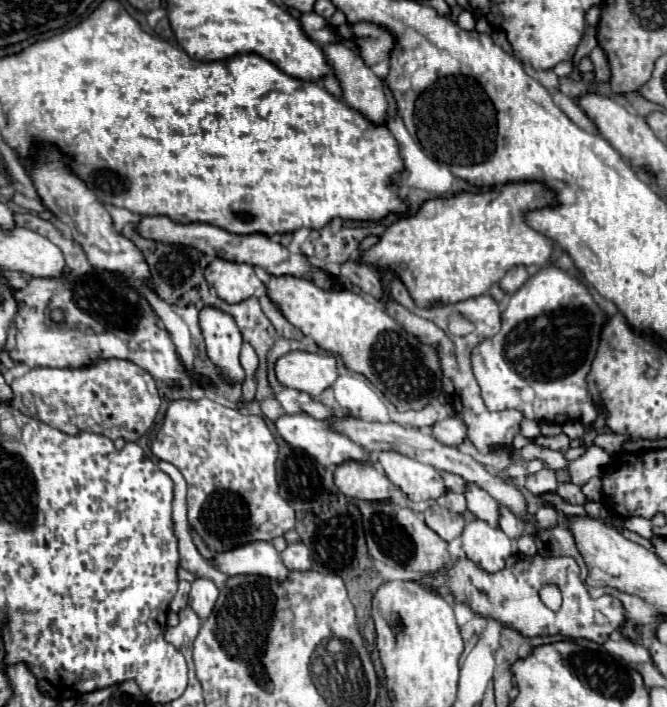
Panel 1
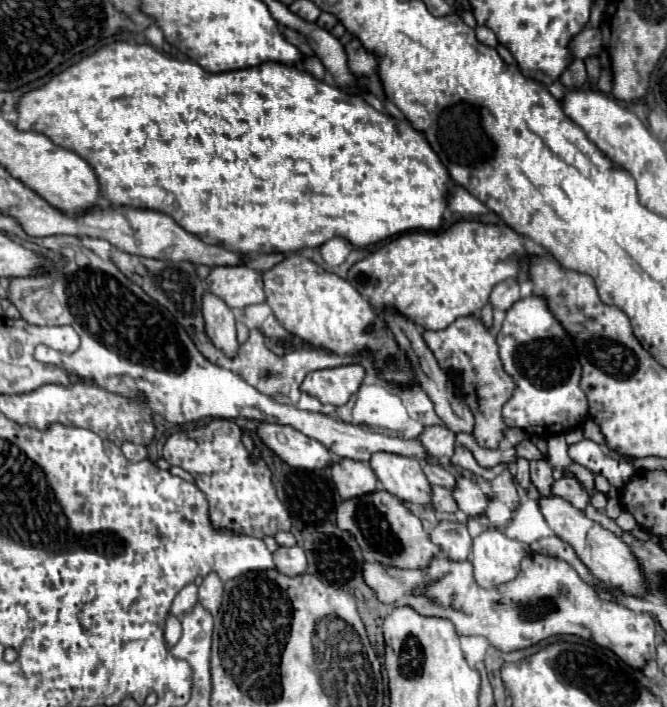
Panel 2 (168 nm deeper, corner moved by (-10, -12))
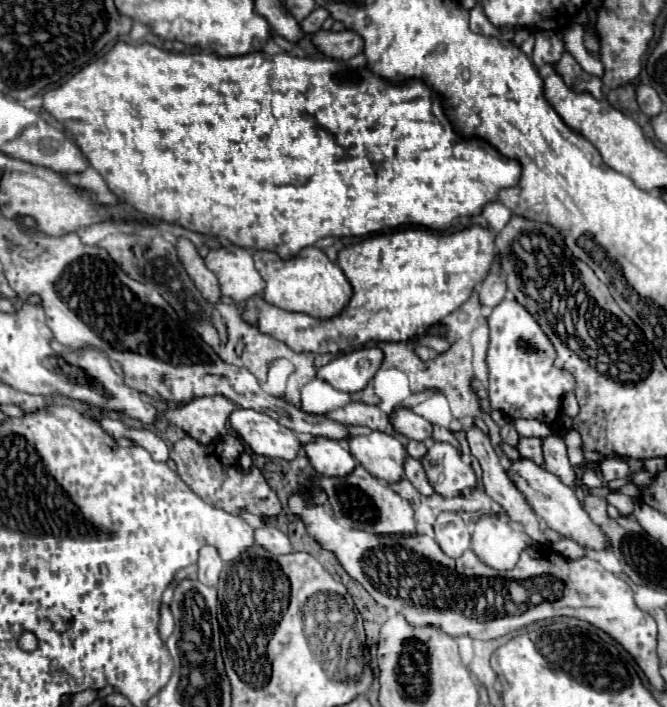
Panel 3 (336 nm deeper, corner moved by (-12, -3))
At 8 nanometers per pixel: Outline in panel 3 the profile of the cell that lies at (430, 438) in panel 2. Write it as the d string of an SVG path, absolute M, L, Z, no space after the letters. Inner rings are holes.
M396 409L390 413L390 423L394 427L396 433L408 437L408 439L416 439L416 441L426 441L428 437L432 437L432 423L426 421L424 417L412 413L410 409Z

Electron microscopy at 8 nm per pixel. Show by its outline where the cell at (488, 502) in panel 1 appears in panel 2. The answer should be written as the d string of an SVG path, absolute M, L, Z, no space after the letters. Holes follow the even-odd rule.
M460 476L462 480L458 480L456 488L452 490L458 508L470 516L470 518L480 518L486 516L488 510L488 498L484 496L484 492L478 488L478 484L466 476Z

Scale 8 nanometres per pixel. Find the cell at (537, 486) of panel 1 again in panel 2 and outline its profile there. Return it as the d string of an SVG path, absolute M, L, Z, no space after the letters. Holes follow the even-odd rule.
M534 460L530 462L530 476L532 476L532 484L538 488L538 492L542 496L550 496L552 494L552 468L546 460Z

